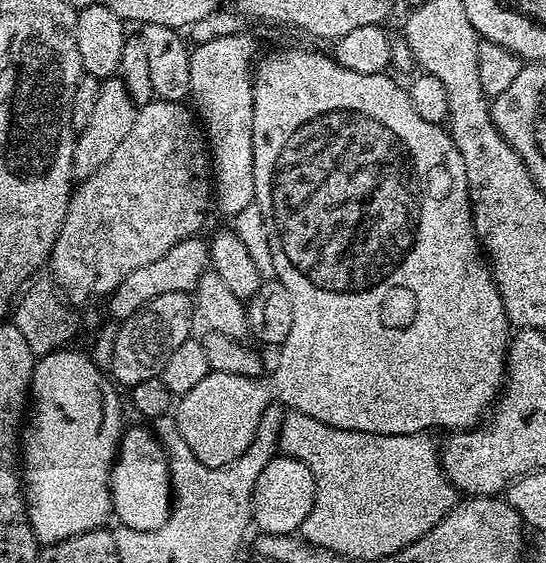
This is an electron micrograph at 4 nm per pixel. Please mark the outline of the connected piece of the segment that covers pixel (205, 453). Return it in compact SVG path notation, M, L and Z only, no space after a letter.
M211 371L205 376L204 380L193 385L192 389L189 389L185 395L178 398L173 411L175 425L181 433L182 439L189 445L189 449L192 449L193 455L203 465L210 468L227 467L252 444L265 409L272 406L281 397L282 385L282 381L276 381L270 375L249 377Z

